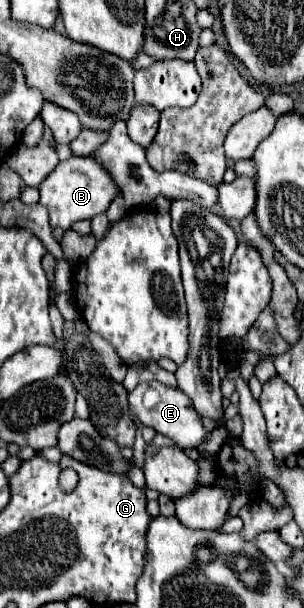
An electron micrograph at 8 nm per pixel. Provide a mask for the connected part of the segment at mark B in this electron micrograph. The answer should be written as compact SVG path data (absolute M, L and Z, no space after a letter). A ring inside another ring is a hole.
M70 157L68 161L60 161L54 171L48 173L48 177L40 183L40 205L48 209L50 215L50 227L52 229L70 229L72 223L82 219L92 219L98 213L106 211L114 195L120 191L104 173L96 161L90 157Z

